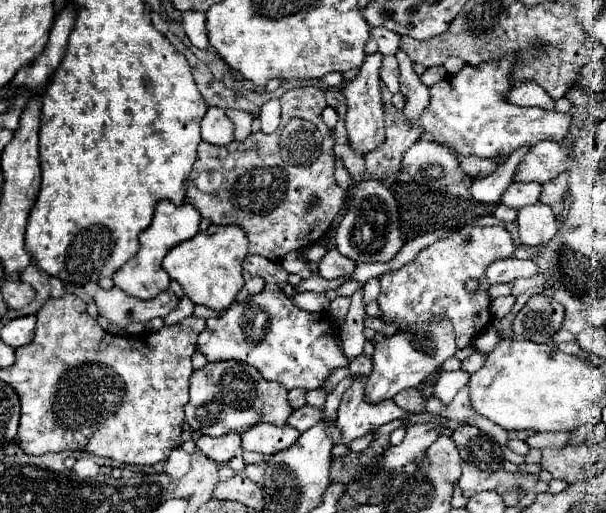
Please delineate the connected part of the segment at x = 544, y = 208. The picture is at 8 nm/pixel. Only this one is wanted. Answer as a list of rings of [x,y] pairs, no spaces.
[[[537,202],[517,210],[519,238],[527,246],[537,246],[549,242],[557,234],[557,218],[551,206]]]

